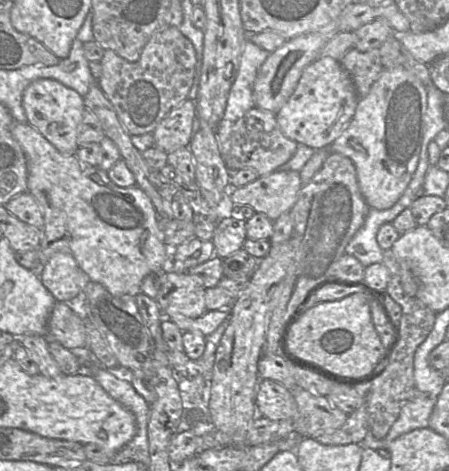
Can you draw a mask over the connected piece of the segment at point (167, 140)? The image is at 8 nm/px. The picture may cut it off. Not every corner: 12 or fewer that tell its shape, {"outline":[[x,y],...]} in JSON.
{"outline":[[186,99],[152,132],[166,153],[188,148],[197,115]]}

